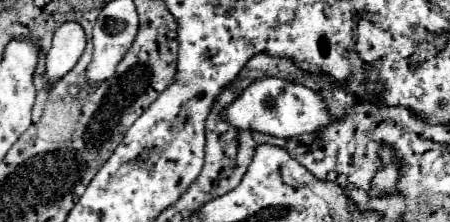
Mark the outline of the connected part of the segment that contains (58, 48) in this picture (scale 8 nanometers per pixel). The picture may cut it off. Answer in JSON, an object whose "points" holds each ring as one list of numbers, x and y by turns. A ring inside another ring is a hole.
{"points":[[67,21,63,23,55,35,53,35,53,45,47,51,47,79,57,81,65,73,69,73,79,57,83,55,87,45,85,31,77,21]]}

